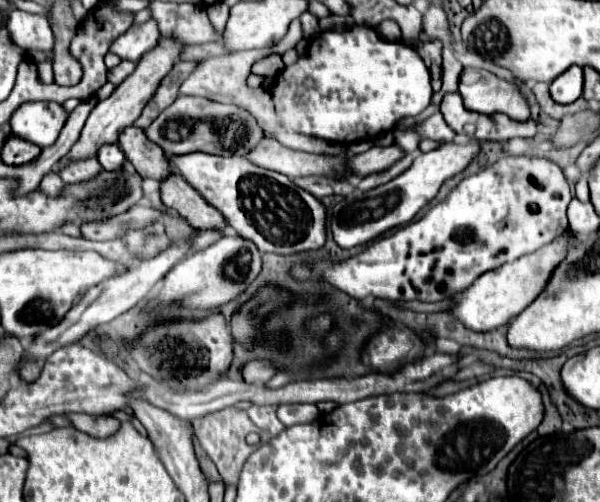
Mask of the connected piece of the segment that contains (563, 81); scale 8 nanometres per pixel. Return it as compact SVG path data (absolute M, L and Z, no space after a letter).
M571 66L551 82L551 98L559 104L571 104L583 94L583 68Z

